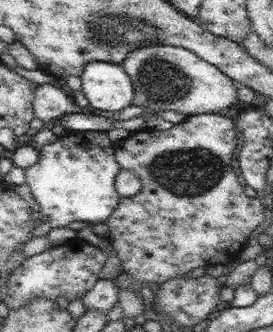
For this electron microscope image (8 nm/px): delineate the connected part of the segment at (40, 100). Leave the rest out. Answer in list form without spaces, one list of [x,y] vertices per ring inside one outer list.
[[[42,84],[35,89],[33,110],[35,118],[44,123],[64,114],[96,113],[95,110],[80,108],[58,84]]]

